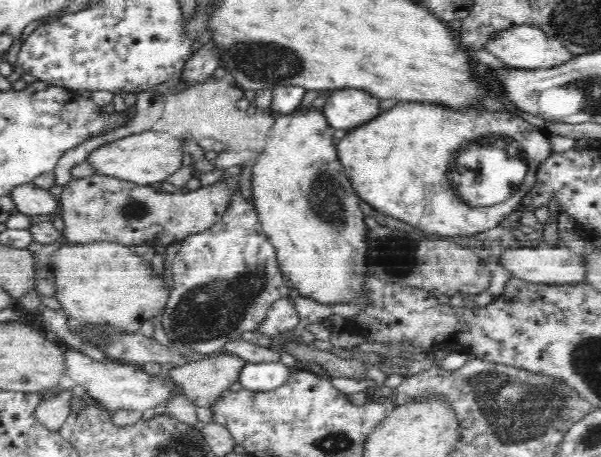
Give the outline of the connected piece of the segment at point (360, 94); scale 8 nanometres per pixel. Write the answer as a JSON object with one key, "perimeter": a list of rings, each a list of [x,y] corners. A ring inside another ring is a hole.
{"perimeter":[[[336,88],[328,93],[321,114],[333,129],[348,131],[372,118],[378,112],[379,102],[358,88]]]}

